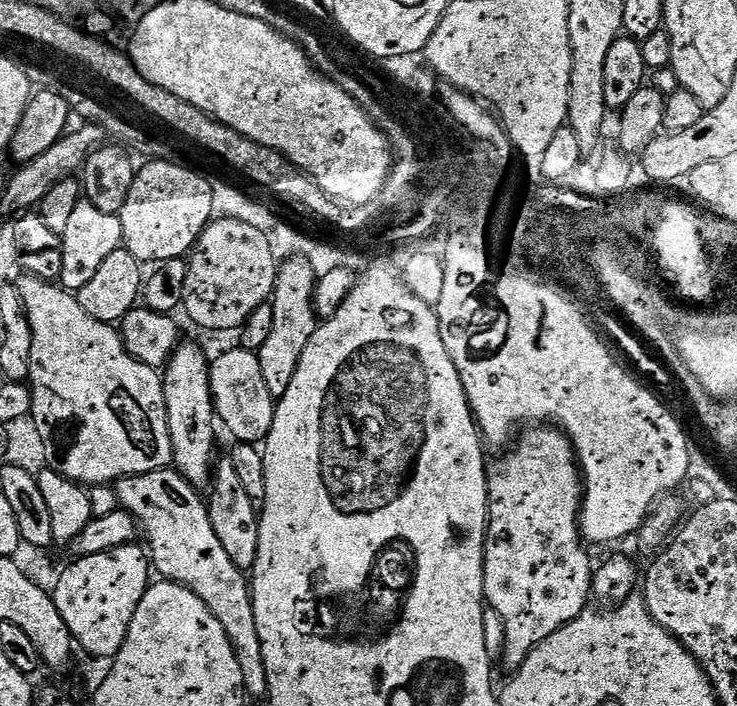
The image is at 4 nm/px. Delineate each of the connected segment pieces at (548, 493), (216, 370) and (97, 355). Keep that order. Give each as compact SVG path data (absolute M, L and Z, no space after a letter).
M540 426L544 428L532 428L516 444L513 452L505 454L501 460L491 461L488 470L488 504L490 507L490 519L488 521L488 543L484 545L484 598L489 605L496 607L498 615L504 619L504 664L509 670L515 670L522 666L522 662L550 634L554 634L566 622L578 618L588 607L588 595L594 592L594 563L588 557L589 549L582 535L582 501L586 491L582 483L582 469L578 463L576 449L572 441L559 427Z
M243 346L232 348L211 361L212 399L216 401L217 417L240 442L267 441L276 417L277 397L273 396L264 377L259 355Z
M28 274L19 281L18 291L32 330L32 411L54 441L63 475L81 486L95 486L169 467L173 463L174 437L168 428L168 402L161 373L137 360L113 325L86 314L79 299L59 283Z

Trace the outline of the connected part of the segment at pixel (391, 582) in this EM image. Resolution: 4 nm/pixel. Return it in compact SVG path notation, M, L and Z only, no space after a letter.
M392 536L392 540L384 540L376 552L372 552L372 564L368 564L368 572L364 572L364 580L360 580L360 588L344 588L344 592L312 592L312 600L300 600L296 604L296 612L300 612L300 624L308 628L308 636L316 636L316 640L324 640L324 644L384 644L398 630L399 624L408 624L408 604L412 604L412 596L416 596L416 582L420 581L420 548L416 548L416 540L412 536Z

